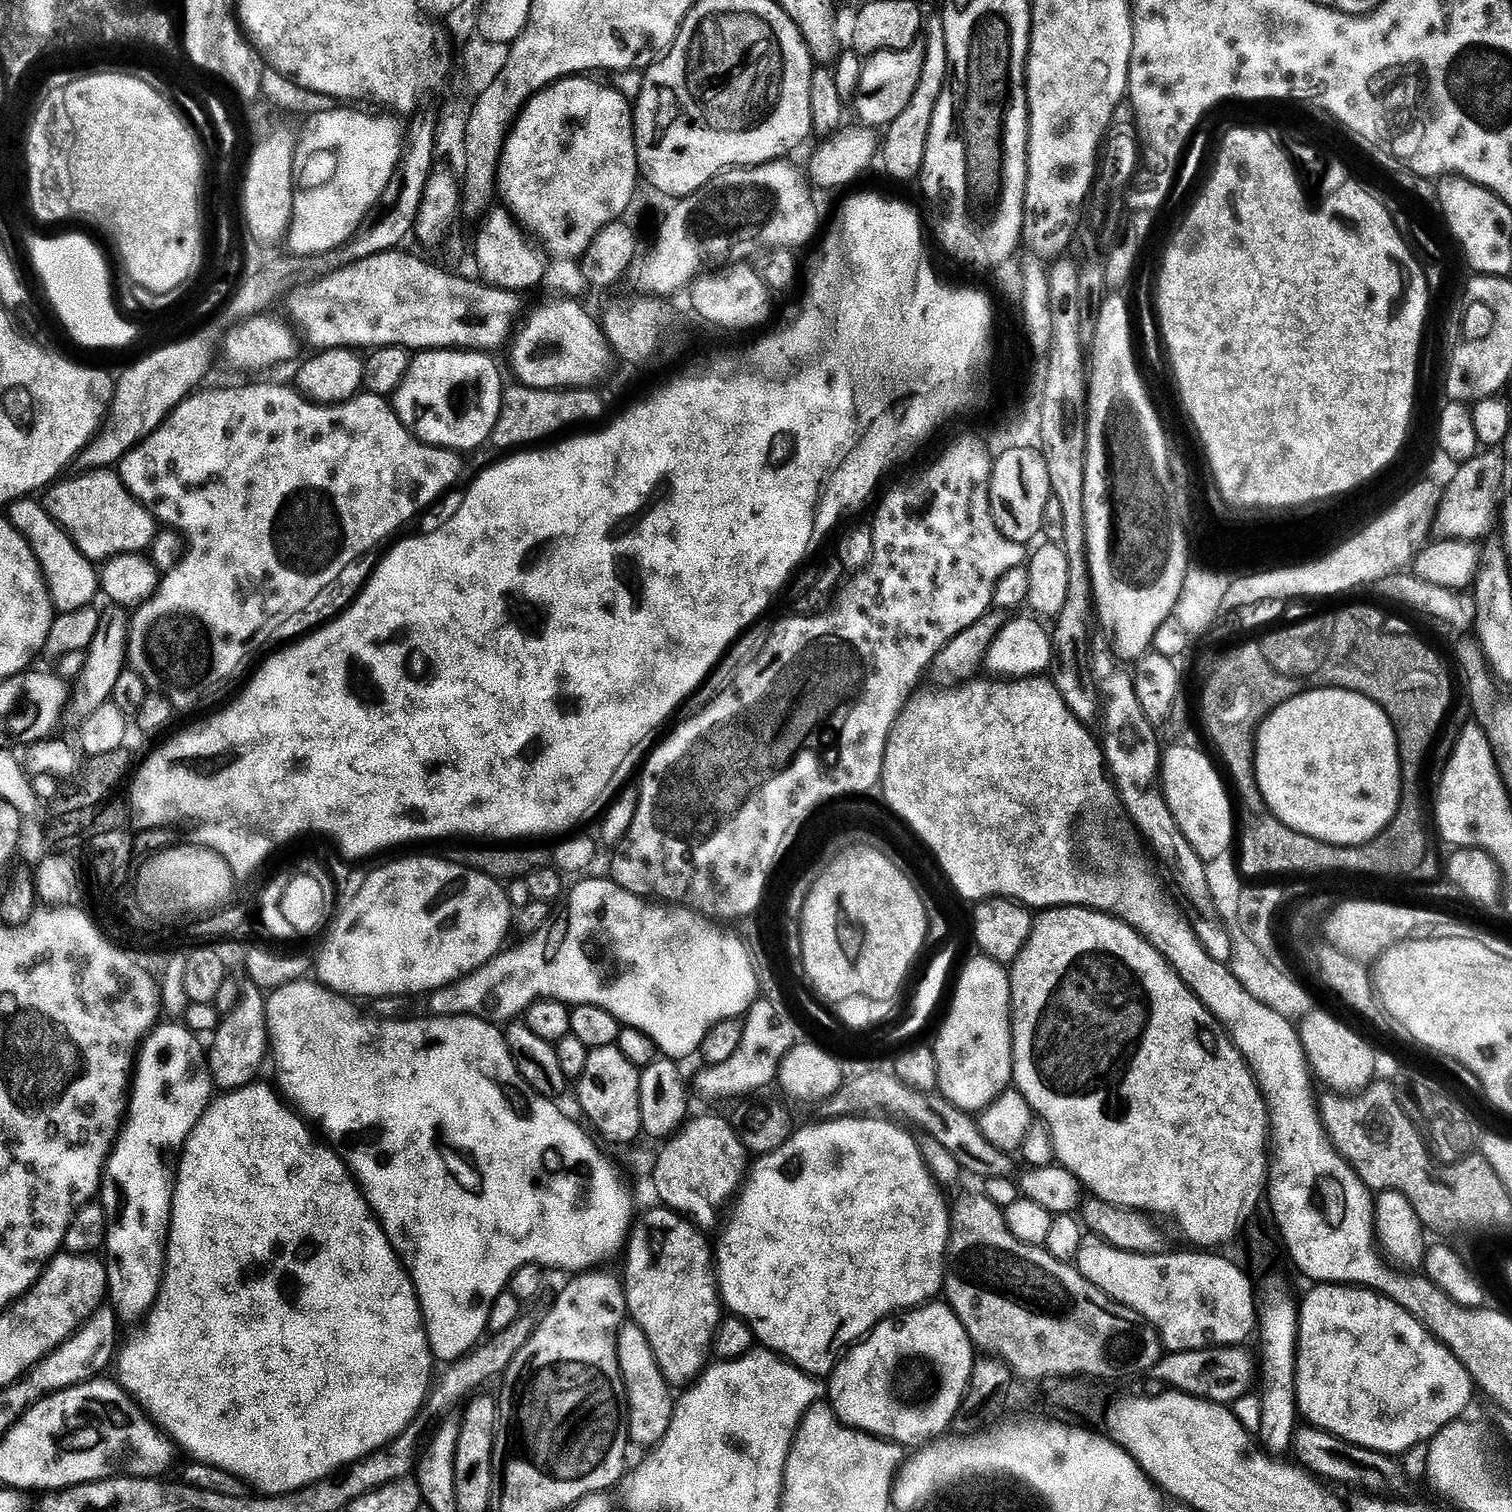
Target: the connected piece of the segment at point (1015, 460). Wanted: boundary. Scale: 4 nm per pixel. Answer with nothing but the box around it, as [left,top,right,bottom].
[988,449,1053,545]

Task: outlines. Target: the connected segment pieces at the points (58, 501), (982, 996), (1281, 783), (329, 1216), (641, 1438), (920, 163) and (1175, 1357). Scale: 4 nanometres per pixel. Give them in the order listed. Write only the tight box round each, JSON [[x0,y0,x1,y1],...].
[[42,470,158,562],[934,954,1012,1114],[1254,688,1402,846],[114,1083,434,1496],[616,1322,674,1446],[882,15,948,181],[1151,1347,1250,1405]]

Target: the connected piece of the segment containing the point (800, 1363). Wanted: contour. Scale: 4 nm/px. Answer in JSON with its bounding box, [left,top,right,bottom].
[718,1118,950,1378]

